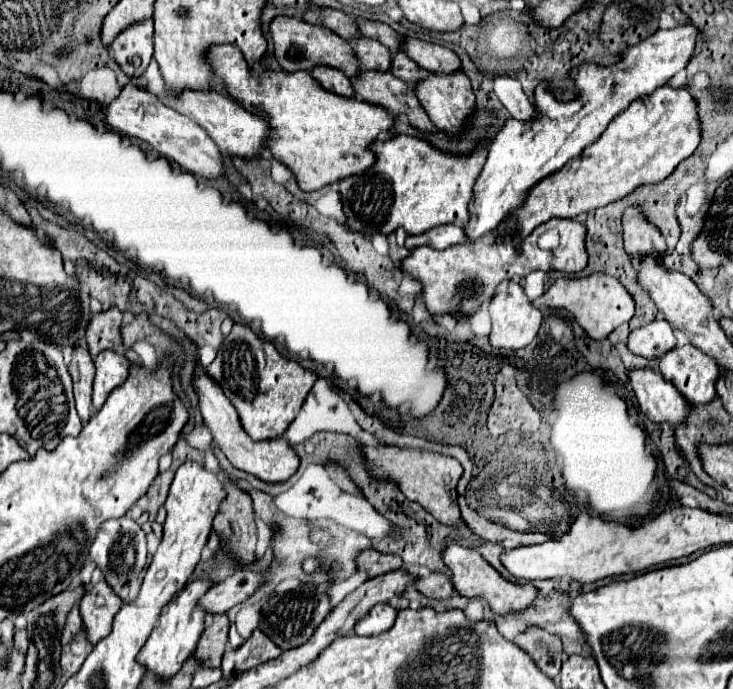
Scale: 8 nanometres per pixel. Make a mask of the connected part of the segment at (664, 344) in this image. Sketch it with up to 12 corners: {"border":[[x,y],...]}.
{"border":[[655,320],[633,330],[629,352],[661,358],[675,348],[671,324]]}

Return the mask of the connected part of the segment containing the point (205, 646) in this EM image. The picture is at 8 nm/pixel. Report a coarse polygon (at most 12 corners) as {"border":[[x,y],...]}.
{"border":[[213,618],[195,650],[203,668],[219,668],[227,648],[229,620]]}

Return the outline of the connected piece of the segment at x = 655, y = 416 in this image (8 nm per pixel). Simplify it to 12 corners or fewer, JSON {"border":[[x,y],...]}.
{"border":[[627,370],[649,420],[681,424],[691,404],[659,372]]}

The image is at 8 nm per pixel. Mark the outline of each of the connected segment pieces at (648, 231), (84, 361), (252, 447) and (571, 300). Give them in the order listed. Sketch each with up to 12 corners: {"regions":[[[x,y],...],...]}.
{"regions":[[[637,206],[623,216],[625,252],[639,258],[667,252],[659,230],[643,218]],[[85,346],[73,350],[69,374],[81,422],[91,418],[95,366]],[[195,388],[217,448],[241,472],[285,482],[299,468],[287,438],[253,440],[223,390]],[[607,274],[559,278],[539,310],[563,308],[591,340],[629,322],[635,302]]]}

